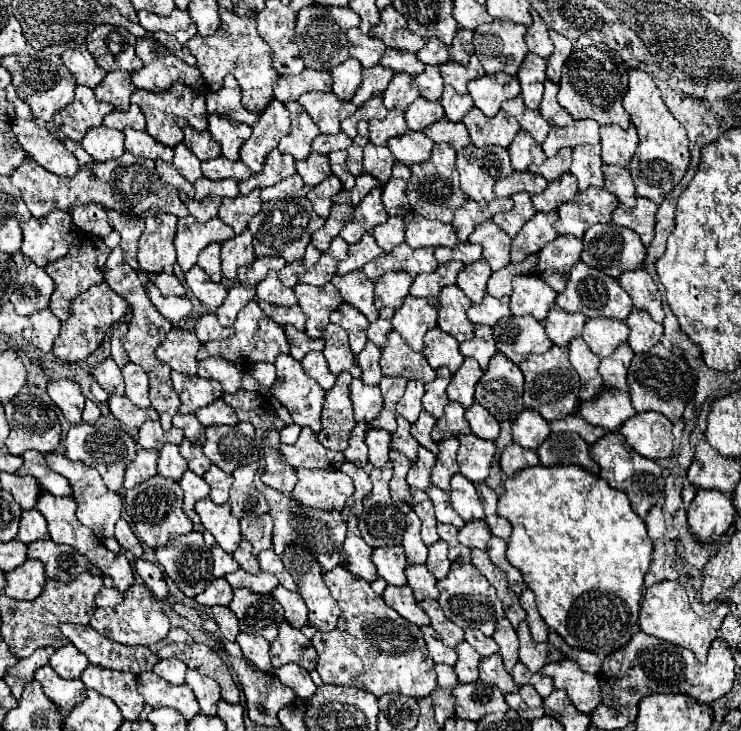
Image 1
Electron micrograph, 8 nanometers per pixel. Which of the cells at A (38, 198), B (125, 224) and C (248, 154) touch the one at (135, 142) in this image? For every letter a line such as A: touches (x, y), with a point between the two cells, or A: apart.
A: touches (140, 155)
B: apart
C: apart

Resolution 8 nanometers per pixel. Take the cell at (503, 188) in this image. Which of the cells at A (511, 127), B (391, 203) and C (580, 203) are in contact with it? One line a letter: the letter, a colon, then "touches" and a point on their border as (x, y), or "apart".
A: apart
B: apart
C: apart

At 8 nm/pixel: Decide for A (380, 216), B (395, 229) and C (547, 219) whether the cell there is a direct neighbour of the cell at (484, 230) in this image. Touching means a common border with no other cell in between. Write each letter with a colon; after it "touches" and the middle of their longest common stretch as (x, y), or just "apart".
A: apart
B: apart
C: touches (510, 249)

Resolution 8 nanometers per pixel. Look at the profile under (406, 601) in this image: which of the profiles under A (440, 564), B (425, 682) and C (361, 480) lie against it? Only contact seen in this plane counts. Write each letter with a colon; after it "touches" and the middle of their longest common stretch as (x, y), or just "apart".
A: apart
B: touches (399, 613)
C: apart

